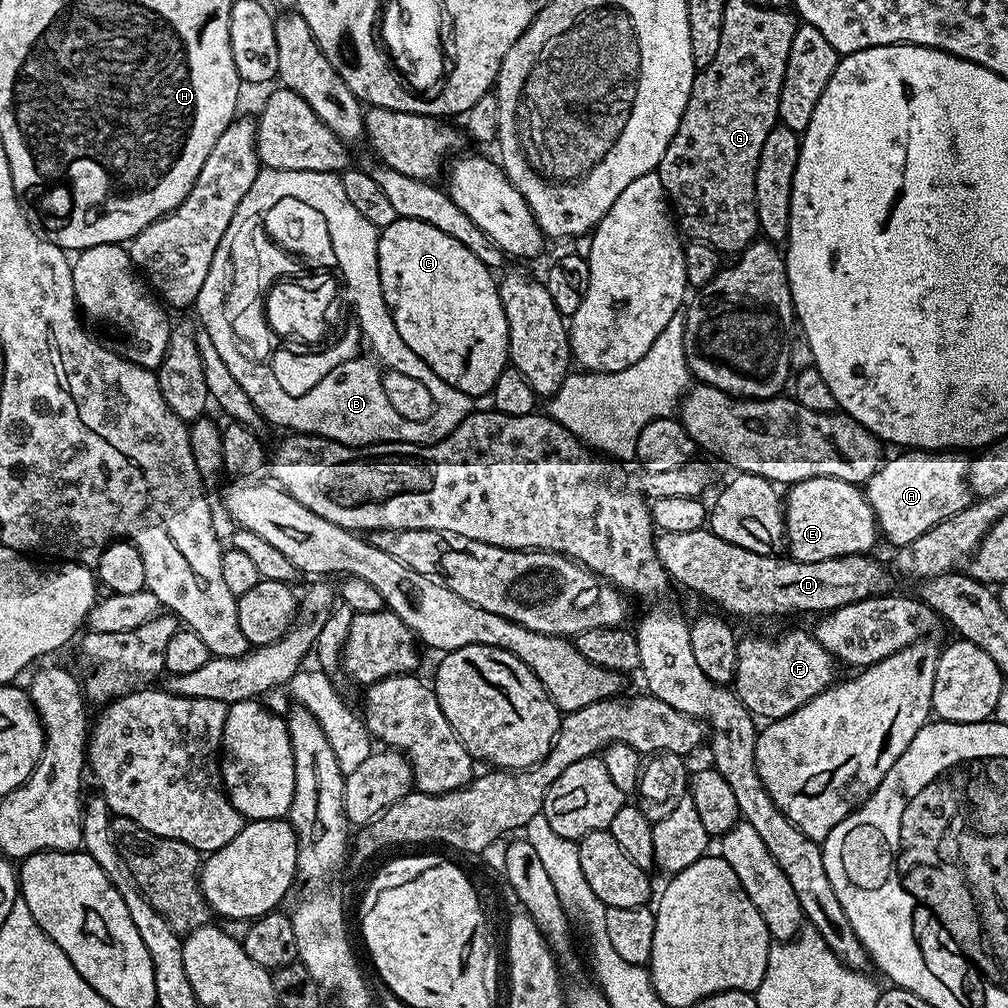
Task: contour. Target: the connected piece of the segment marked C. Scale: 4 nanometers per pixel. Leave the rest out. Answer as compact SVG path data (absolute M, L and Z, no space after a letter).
M397 218L390 226L379 229L379 234L378 274L382 278L382 294L392 312L394 326L398 326L398 334L402 334L402 342L406 342L442 382L467 396L487 397L494 382L498 382L498 374L510 364L508 323L493 269L470 254L458 238L450 238L450 234L442 234L438 226L426 222Z

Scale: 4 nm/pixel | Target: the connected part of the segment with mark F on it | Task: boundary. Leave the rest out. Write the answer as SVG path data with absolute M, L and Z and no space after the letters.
M792 628L781 636L748 636L745 640L743 637L737 646L734 691L753 717L764 722L781 720L832 687L837 679L836 668L838 669L837 661L818 643L815 635L808 633L807 636L800 628Z

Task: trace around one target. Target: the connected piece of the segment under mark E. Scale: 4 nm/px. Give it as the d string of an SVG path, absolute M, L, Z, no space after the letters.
M823 476L793 484L787 492L784 526L786 548L791 559L798 562L826 562L830 558L863 556L873 551L871 548L878 541L876 515L867 495L857 485L833 476Z

